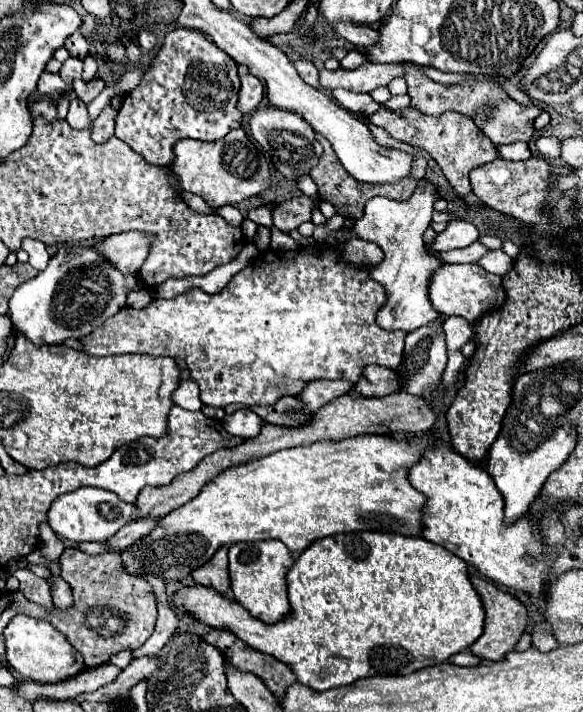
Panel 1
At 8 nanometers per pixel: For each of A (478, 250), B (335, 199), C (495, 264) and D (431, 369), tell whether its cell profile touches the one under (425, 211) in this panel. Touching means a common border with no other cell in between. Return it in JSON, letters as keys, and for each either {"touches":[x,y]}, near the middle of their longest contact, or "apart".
{"A":{"touches":[434,256]},"B":{"touches":[388,197]},"C":"apart","D":{"touches":[424,326]}}

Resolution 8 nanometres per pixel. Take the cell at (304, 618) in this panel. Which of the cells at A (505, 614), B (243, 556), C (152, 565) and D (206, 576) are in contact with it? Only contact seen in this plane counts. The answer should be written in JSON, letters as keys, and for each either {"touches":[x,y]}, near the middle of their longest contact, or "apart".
{"A":{"touches":[483,609]},"B":{"touches":[288,601]},"C":{"touches":[358,531]},"D":{"touches":[210,587]}}

